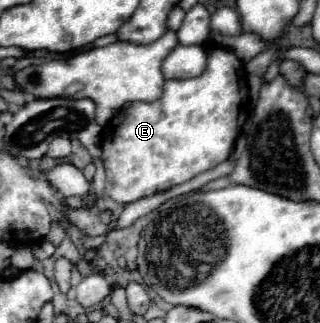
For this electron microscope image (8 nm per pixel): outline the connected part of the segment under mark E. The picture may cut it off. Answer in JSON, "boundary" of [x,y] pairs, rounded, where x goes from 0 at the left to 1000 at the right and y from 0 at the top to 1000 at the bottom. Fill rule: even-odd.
{"boundary":[[[653,142],[647,204],[628,235],[584,248],[516,248],[497,310],[416,316],[409,328],[384,334],[316,409],[328,415],[316,421],[316,495],[334,539],[328,601],[359,625],[403,632],[484,594],[509,594],[534,576],[591,563],[616,539],[659,526],[709,495],[772,365],[747,266],[747,217],[766,217],[766,198],[728,161],[691,142]]]}

